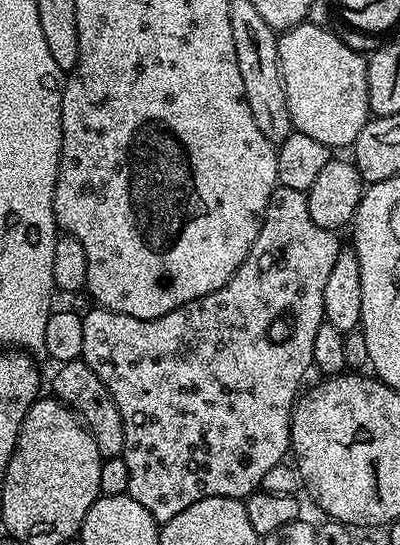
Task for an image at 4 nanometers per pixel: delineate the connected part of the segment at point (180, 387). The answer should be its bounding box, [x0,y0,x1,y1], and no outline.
[81,186,343,524]

